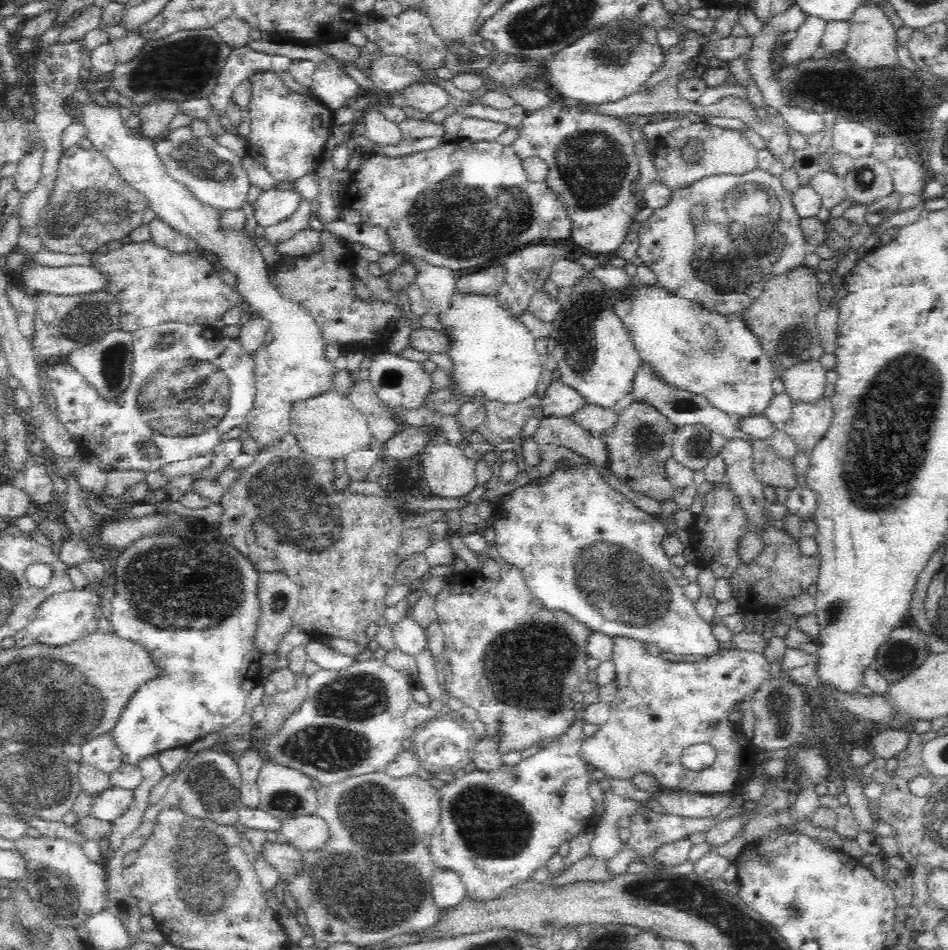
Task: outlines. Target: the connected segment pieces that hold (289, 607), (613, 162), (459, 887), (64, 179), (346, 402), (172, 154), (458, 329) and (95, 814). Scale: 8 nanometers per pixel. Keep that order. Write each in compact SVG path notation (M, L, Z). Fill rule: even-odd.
M278 571L259 573L256 588L258 618L254 622L254 632L252 632L252 649L261 657L278 651L280 642L290 632L293 626L292 614L300 600L300 590L286 575Z
M540 110L527 115L521 123L521 129L511 147L520 160L536 157L548 167L548 174L543 181L546 187L554 193L556 201L564 205L572 242L590 254L610 254L616 252L634 224L634 216L638 212L638 197L634 193L639 185L639 163L633 150L634 141L629 134L628 126L616 117L600 116L598 114L581 114L578 110Z
M435 868L431 878L431 895L440 914L451 911L466 899L466 889L460 877L450 870Z
M74 144L65 148L59 162L58 178L56 188L52 193L51 201L40 213L40 220L36 228L36 234L43 242L47 250L60 252L60 254L82 254L83 252L94 251L106 242L122 240L132 230L141 225L143 209L147 206L146 199L135 191L126 181L121 178L118 169L109 161L107 156L98 152L95 148L82 148Z
M335 390L324 396L292 402L289 417L291 433L298 439L298 446L311 457L325 457L332 461L345 460L352 452L369 448L373 438L366 417L348 398Z
M180 127L155 143L155 149L168 174L174 180L185 184L200 202L214 207L223 214L240 209L249 210L246 195L251 182L245 171L243 158L227 147L214 143L206 135L194 137L187 127Z
M468 296L453 303L448 316L444 316L444 325L452 330L446 332L454 339L454 350L449 354L455 366L455 373L451 375L459 388L453 389L457 395L468 395L470 400L501 400L502 402L520 402L522 398L532 395L536 391L542 371L545 369L544 356L536 352L536 340L528 330L526 324L512 319L506 310L497 306L494 297Z
M108 789L95 800L91 810L91 817L93 817L94 821L112 824L116 818L127 812L132 801L132 790Z

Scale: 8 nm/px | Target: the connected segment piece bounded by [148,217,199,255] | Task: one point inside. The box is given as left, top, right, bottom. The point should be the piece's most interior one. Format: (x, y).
(174, 242)

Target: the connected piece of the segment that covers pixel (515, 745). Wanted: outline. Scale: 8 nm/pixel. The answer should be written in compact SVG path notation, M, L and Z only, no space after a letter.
M502 560L501 574L496 579L479 576L475 571L451 574L446 578L446 586L444 586L442 592L436 596L435 610L436 620L440 629L442 629L442 633L444 633L444 654L441 662L445 673L442 688L447 690L450 696L459 698L466 707L473 708L477 712L479 720L485 724L486 736L498 745L502 754L511 750L523 751L530 746L534 746L534 744L543 749L549 742L556 740L558 736L564 734L573 725L580 712L579 707L571 699L571 694L578 689L578 686L588 674L589 669L586 660L589 658L589 652L587 644L594 630L563 610L550 610L544 606L542 601L534 597L528 589L522 569L507 560L505 562Z

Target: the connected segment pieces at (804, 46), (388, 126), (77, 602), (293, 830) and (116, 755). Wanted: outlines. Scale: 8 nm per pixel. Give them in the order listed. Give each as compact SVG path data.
M815 17L804 22L797 30L796 37L785 43L786 48L778 50L778 54L775 52L778 65L774 65L773 68L777 66L784 66L786 68L786 66L797 64L800 60L810 58L812 53L819 47L818 44L826 23L826 21Z
M376 109L364 110L365 136L378 149L384 146L398 146L403 139L399 125L391 123Z
M90 587L56 594L44 600L33 612L25 633L31 636L34 642L48 646L59 647L72 644L86 634L84 626L94 618L94 614L99 614L101 599L100 592Z
M300 816L282 823L280 833L288 845L304 854L316 854L328 848L330 827L320 816Z
M109 732L81 746L81 762L106 775L121 765L120 751Z

